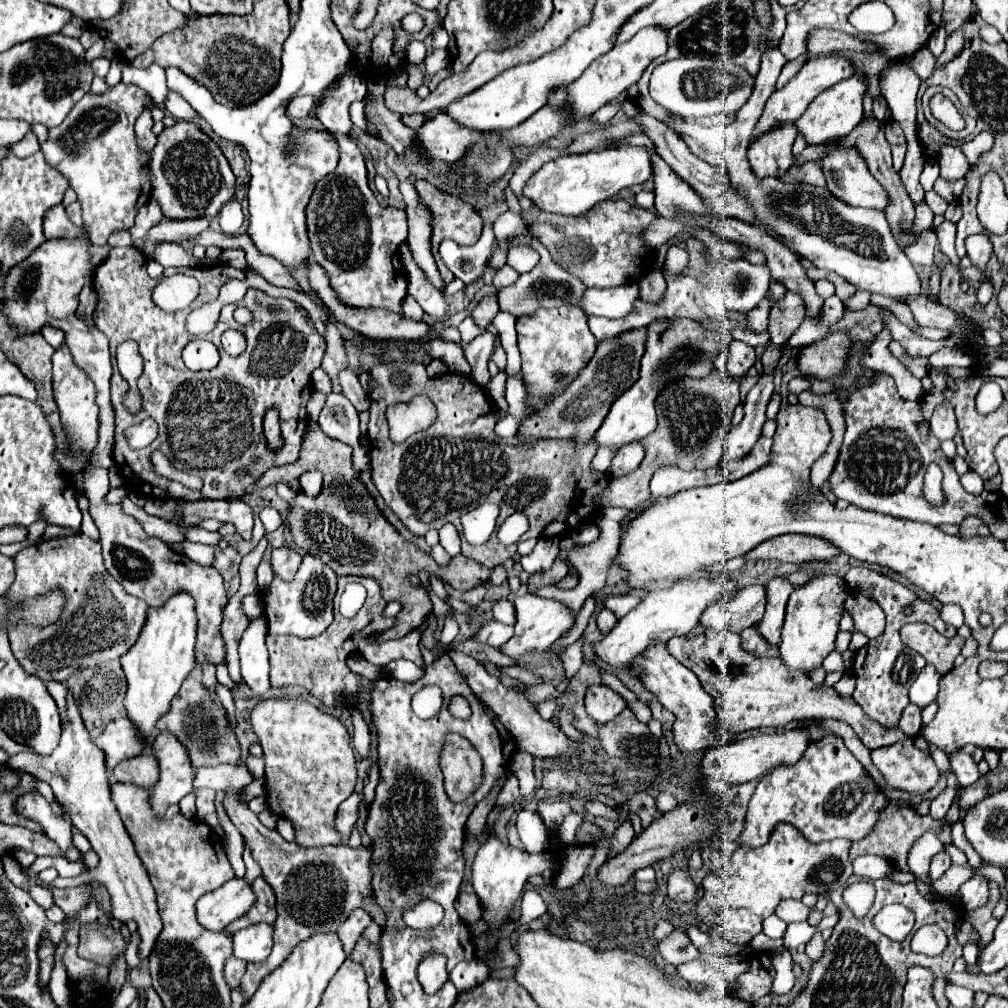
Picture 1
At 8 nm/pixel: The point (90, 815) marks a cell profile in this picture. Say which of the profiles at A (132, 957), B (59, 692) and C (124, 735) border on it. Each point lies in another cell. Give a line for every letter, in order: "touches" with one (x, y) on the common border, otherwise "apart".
A: touches (137, 947)
B: touches (66, 708)
C: touches (102, 753)

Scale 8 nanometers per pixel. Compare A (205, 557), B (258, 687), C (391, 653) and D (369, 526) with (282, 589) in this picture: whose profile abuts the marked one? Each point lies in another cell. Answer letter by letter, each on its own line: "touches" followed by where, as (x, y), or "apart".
A: apart
B: touches (266, 625)
C: touches (323, 630)
D: touches (324, 563)

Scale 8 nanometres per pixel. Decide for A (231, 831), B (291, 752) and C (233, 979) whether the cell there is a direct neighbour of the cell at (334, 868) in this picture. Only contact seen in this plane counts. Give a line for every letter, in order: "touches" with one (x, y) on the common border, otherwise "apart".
A: touches (230, 819)
B: touches (316, 846)
C: touches (243, 974)

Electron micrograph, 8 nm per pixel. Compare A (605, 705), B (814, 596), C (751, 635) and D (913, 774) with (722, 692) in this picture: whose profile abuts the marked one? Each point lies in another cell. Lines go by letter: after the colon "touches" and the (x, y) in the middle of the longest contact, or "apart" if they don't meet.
A: apart
B: touches (790, 670)
C: touches (767, 658)
D: touches (891, 744)

